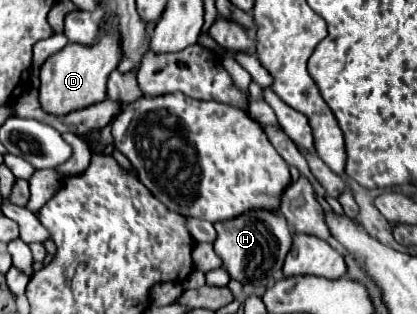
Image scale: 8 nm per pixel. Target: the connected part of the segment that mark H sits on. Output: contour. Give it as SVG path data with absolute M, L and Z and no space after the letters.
M251 209L233 219L215 223L215 229L217 229L215 251L223 259L223 265L233 279L241 281L243 285L253 285L255 291L267 289L269 285L281 279L281 265L293 241L293 235L281 211Z

